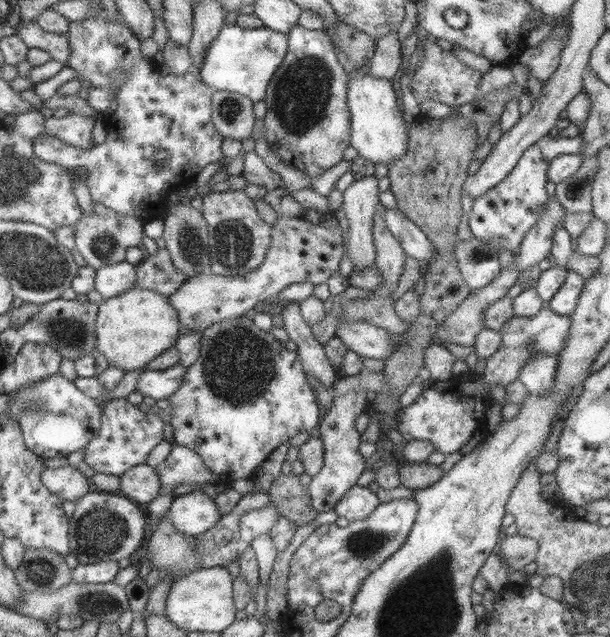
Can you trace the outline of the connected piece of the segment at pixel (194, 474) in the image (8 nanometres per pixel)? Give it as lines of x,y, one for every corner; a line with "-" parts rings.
171,442
170,447
165,459
154,468
162,488
191,482
218,483
217,475
205,467
194,451

